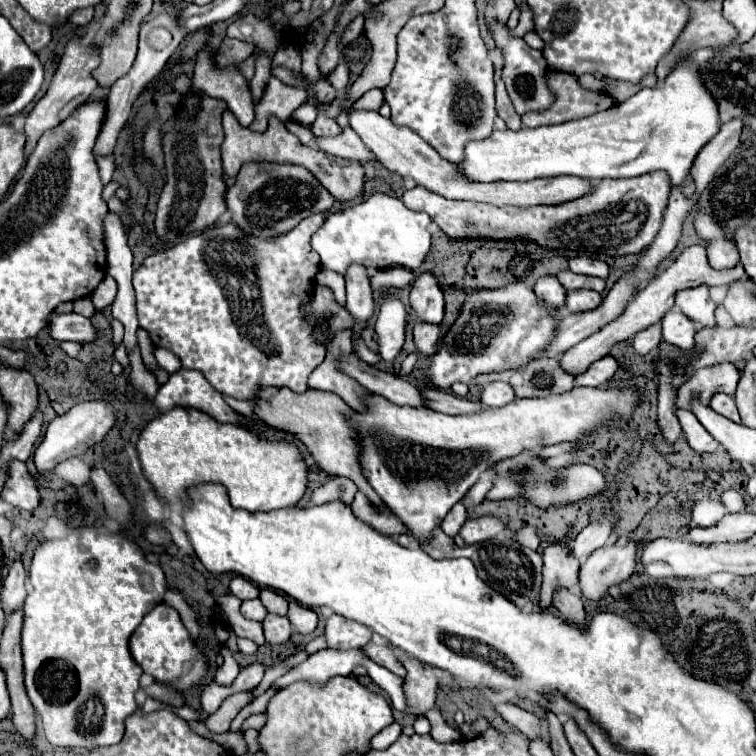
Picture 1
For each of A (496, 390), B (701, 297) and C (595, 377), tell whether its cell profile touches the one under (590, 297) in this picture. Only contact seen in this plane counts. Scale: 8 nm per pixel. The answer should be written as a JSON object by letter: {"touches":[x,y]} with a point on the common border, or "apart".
{"A":"apart","B":"apart","C":"apart"}

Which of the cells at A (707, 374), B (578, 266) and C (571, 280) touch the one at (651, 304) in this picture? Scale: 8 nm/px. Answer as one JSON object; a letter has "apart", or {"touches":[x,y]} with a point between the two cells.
{"A":"apart","B":"apart","C":"apart"}

